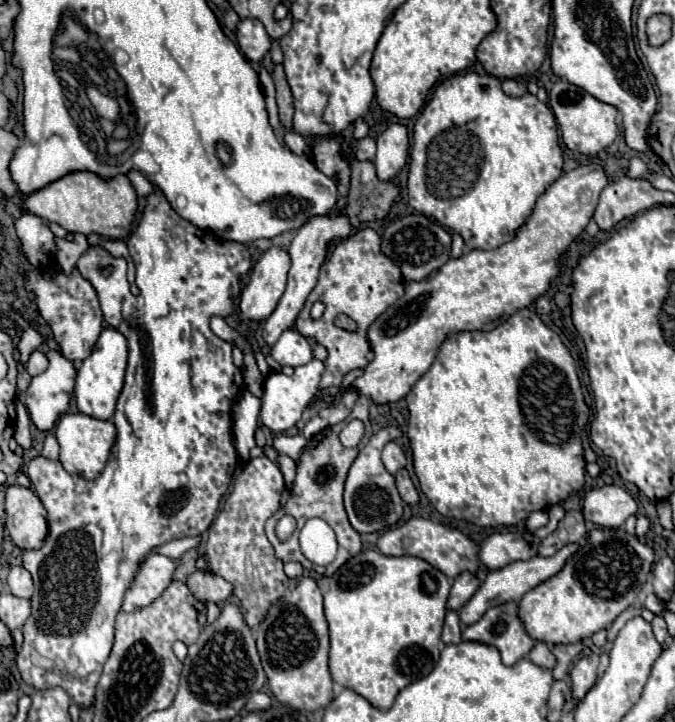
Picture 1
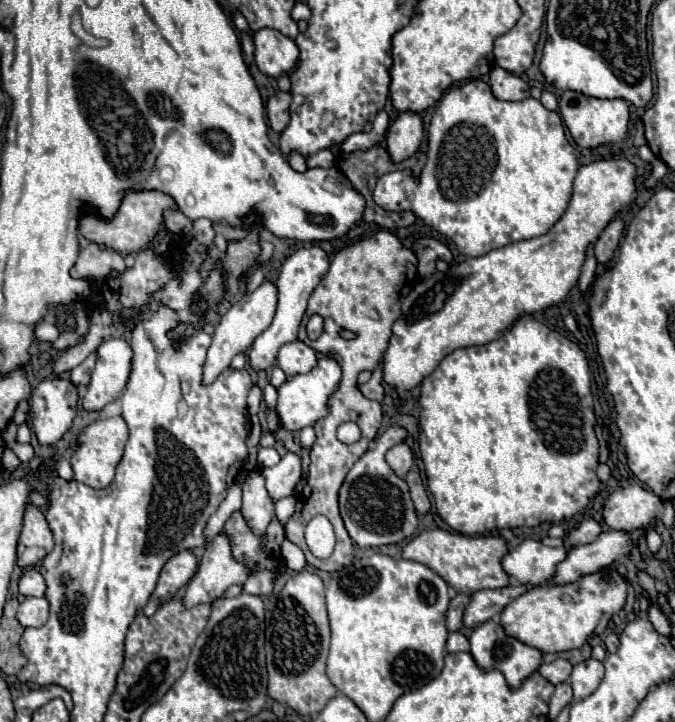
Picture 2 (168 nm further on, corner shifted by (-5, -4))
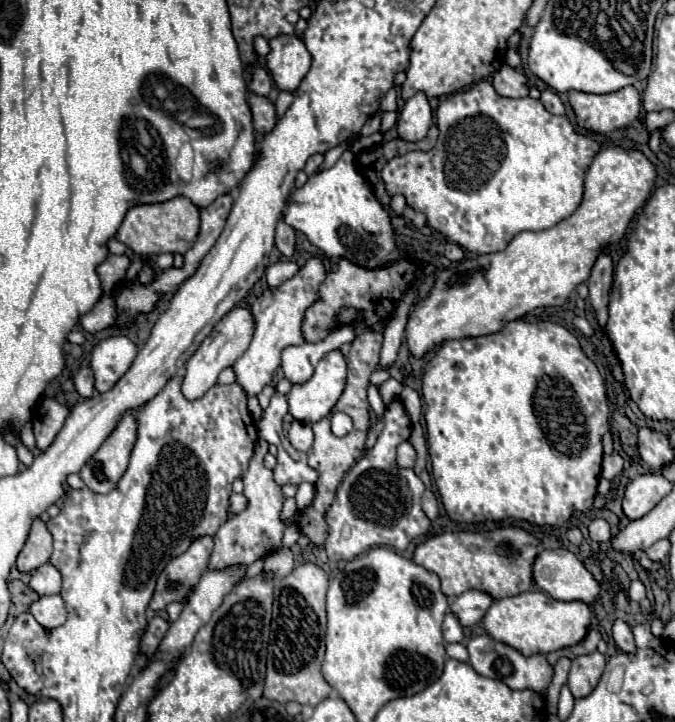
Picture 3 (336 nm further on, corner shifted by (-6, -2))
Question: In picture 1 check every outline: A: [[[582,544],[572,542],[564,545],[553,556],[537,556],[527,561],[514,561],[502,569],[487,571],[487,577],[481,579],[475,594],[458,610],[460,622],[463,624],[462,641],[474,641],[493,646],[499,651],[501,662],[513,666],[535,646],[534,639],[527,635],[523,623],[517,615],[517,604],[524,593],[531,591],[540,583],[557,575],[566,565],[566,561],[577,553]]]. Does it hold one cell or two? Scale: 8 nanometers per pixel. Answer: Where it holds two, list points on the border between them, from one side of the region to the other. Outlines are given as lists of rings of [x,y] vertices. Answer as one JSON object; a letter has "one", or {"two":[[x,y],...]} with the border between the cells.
{"A":{"two":[[516,604],[510,601],[490,607],[475,622],[463,627]]}}

